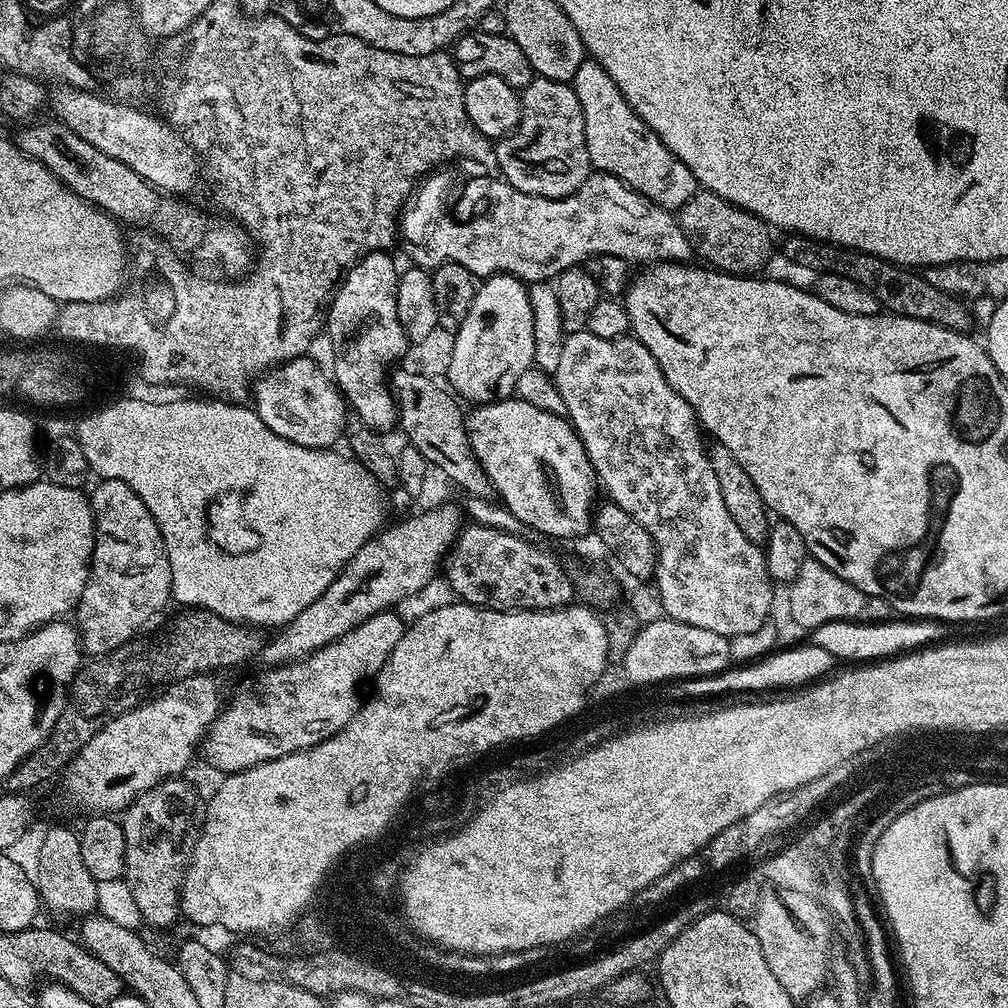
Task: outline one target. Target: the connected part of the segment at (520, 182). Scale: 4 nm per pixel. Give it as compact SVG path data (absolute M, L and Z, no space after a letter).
M536 76L530 86L520 92L520 106L521 116L516 128L495 145L499 175L526 194L545 196L551 200L560 200L564 196L574 194L594 171L590 154L586 150L586 126L578 94L572 89L571 83L563 84Z

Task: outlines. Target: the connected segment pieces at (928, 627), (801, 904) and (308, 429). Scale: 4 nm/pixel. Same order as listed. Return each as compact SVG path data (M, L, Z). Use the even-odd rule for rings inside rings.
M835 620L813 629L810 640L811 643L830 652L839 661L870 662L945 641L942 639L947 636L948 628L949 625L945 621L933 620L891 620L881 624Z
M765 887L761 891L754 917L754 931L758 946L762 946L766 966L770 966L770 974L778 978L782 990L786 990L786 994L790 994L793 1000L803 1002L821 991L829 979L830 932L819 917L821 909L813 898L808 898L798 888L784 887Z
M307 355L297 356L295 360L279 365L261 375L254 384L254 396L256 401L254 407L256 413L282 438L294 442L298 446L307 448L331 449L336 439L343 437L346 432L346 425L350 419L349 409L346 401L337 385L330 379L329 373L323 367L316 364Z

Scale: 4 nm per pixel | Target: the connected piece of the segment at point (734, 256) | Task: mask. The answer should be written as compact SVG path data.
M698 190L678 210L680 229L686 234L693 253L701 256L705 265L713 269L727 272L734 276L752 276L772 256L772 236L769 225L765 224L762 218L750 214L745 208L739 208L729 200L724 200L718 194L707 190Z

